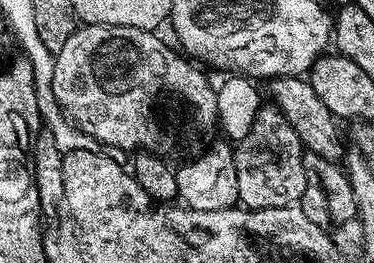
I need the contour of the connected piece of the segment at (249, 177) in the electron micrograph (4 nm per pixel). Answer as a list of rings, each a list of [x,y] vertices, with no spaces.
[[[261,106],[255,117],[255,125],[251,125],[251,133],[236,144],[233,160],[239,181],[237,197],[246,208],[258,211],[300,204],[307,185],[305,151],[295,129],[291,129],[291,121],[283,117],[278,107]]]

